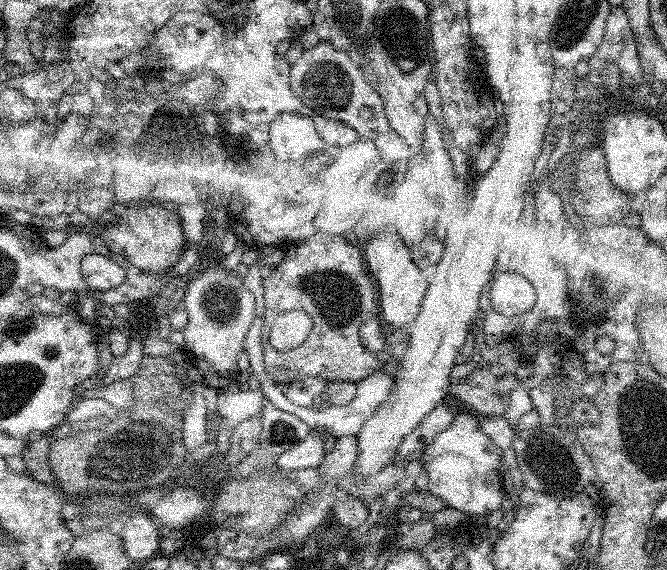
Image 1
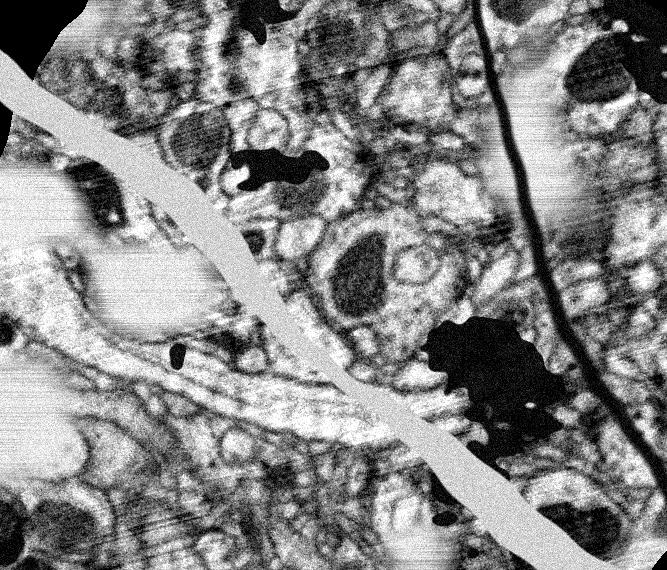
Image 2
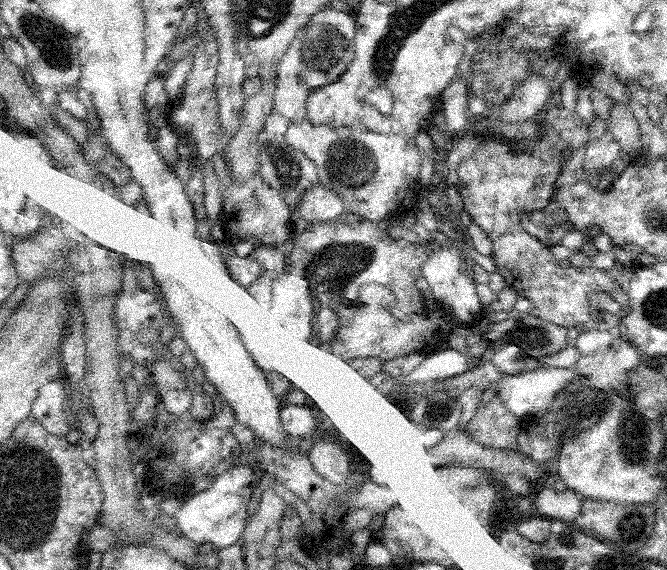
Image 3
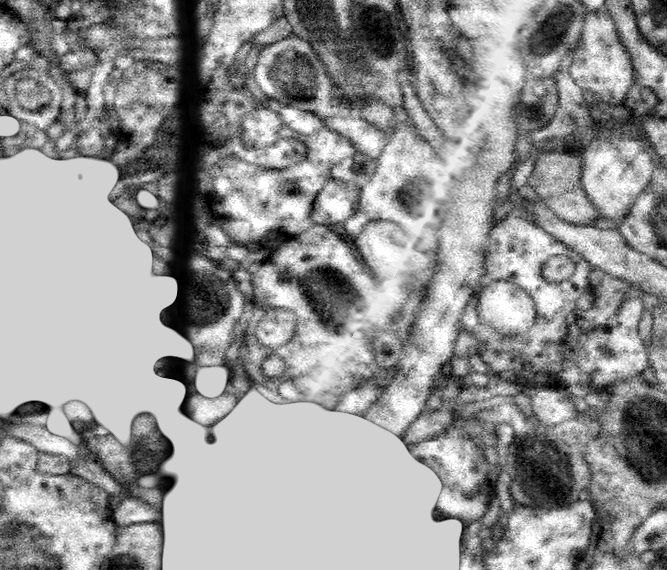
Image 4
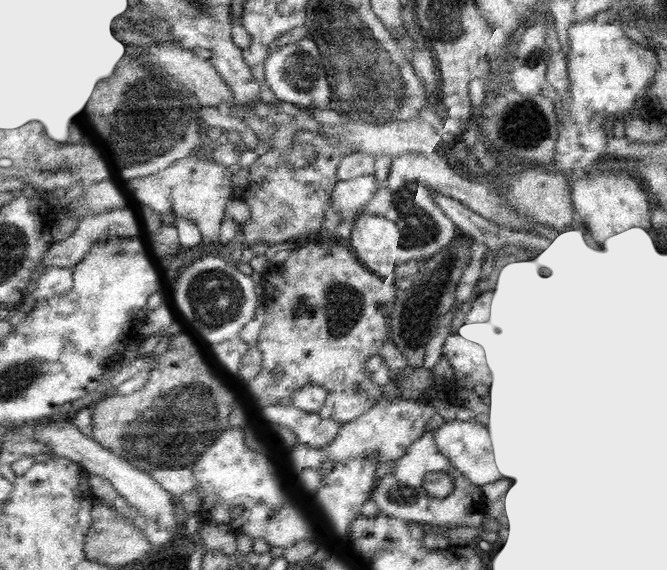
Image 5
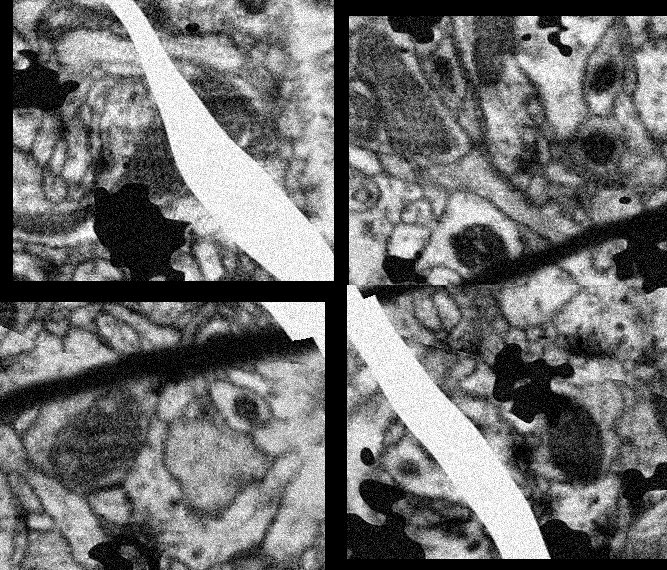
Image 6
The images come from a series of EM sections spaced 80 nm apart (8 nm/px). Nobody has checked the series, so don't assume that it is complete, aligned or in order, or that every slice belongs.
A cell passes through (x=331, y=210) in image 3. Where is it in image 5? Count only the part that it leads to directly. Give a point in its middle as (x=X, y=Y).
(x=349, y=196)

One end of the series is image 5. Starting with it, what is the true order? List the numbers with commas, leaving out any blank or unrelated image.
5, 6, 4, 1, 2, 3

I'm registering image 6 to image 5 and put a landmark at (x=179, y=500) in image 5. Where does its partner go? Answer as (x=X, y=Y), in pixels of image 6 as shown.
(x=102, y=525)

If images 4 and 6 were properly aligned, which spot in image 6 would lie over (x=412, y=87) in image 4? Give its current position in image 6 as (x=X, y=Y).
(x=475, y=135)

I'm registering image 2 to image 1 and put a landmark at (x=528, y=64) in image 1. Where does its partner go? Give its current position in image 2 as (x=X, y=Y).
(x=46, y=316)

